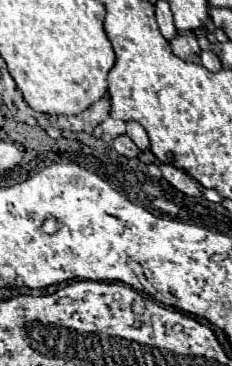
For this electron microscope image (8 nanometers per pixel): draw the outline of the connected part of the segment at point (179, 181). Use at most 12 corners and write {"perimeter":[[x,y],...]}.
{"perimeter":[[162,164],[164,176],[176,190],[202,196],[198,182],[172,164]]}

